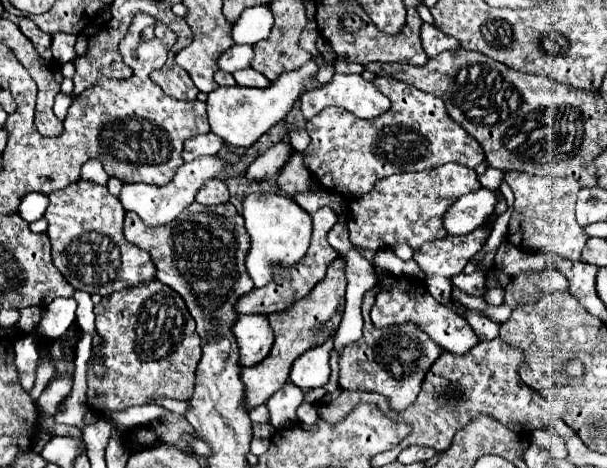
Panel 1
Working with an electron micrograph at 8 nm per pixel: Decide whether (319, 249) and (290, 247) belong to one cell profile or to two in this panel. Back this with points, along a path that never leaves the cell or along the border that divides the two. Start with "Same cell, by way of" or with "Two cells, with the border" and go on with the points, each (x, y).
Two cells, with the border (270, 281), (273, 280), (274, 268), (276, 266), (291, 267), (291, 265), (296, 265), (309, 250), (312, 237), (312, 216)

